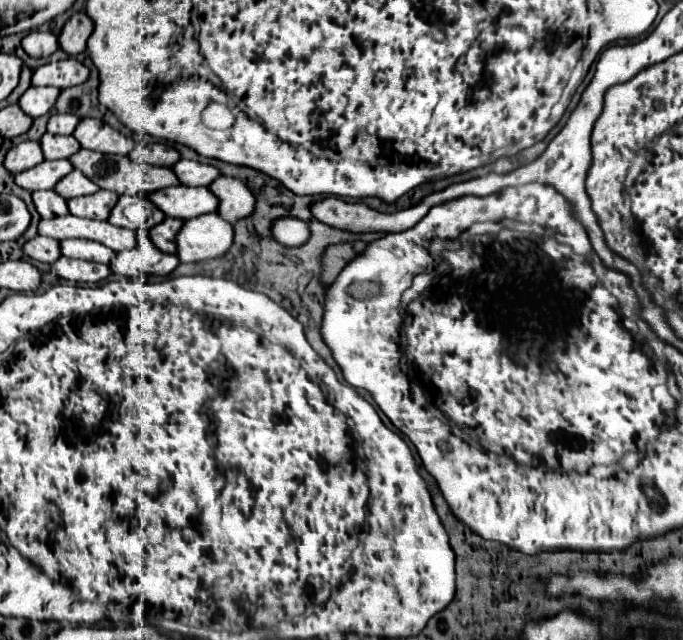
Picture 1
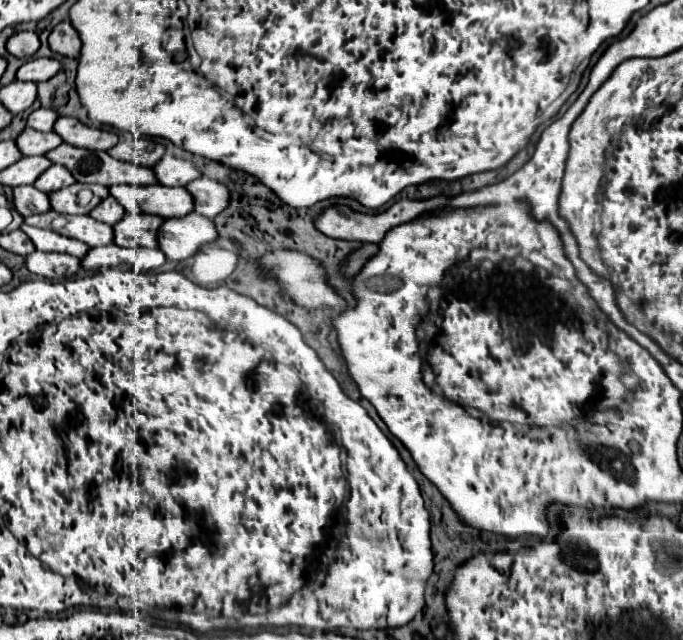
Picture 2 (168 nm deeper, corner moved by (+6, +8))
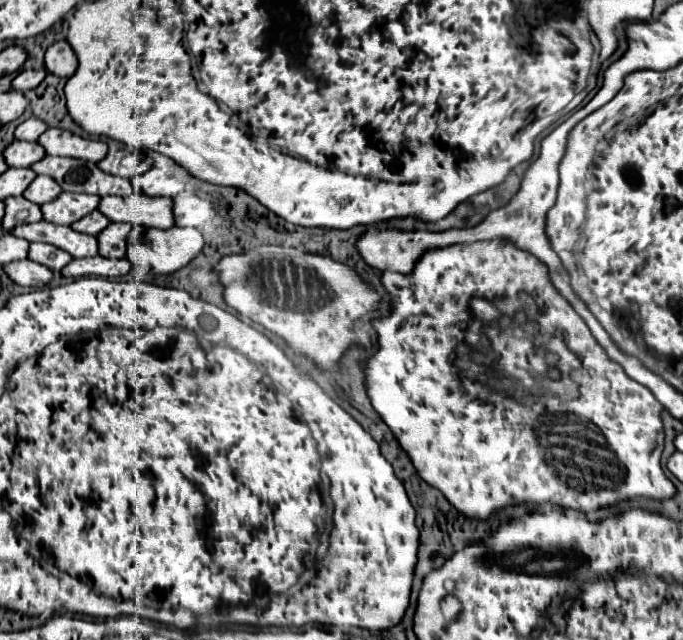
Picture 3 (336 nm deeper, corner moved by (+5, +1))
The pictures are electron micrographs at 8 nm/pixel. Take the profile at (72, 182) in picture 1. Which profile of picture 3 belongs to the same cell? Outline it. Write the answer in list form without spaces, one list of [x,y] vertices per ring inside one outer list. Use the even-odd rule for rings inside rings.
[[[37,175],[35,181],[27,187],[27,191],[23,193],[25,199],[37,203],[37,205],[43,205],[43,203],[49,203],[53,201],[55,197],[59,197],[63,189],[59,189],[59,183],[53,179],[53,177],[47,177],[47,175]]]

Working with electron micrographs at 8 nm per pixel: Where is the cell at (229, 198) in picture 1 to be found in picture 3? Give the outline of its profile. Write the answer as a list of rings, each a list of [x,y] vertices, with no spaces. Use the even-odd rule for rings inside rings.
[[[179,193],[173,197],[175,201],[175,225],[179,227],[203,227],[207,225],[213,217],[215,217],[215,209],[211,205],[211,201],[201,199],[195,193]]]

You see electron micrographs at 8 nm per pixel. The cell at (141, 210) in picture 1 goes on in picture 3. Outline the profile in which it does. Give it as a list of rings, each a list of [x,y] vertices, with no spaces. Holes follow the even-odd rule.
[[[93,211],[93,213],[89,213],[87,217],[83,217],[83,219],[79,219],[79,221],[75,221],[71,227],[75,229],[75,231],[81,231],[81,233],[89,233],[89,235],[99,235],[107,225],[109,225],[111,221],[107,219],[107,217],[103,217],[103,213],[99,213],[99,211]]]

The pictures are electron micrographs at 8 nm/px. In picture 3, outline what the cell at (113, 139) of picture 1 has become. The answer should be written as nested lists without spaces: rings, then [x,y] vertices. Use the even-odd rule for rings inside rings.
[[[51,127],[41,137],[39,143],[47,151],[47,155],[61,155],[61,157],[75,157],[83,161],[99,163],[107,155],[107,143],[85,139],[79,135],[73,135],[71,131]]]

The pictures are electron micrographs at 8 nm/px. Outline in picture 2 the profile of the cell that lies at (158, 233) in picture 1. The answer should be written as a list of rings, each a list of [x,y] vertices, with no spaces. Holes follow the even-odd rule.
[[[126,214],[114,224],[114,244],[116,246],[142,246],[158,248],[156,232],[162,226],[162,218],[148,214]]]

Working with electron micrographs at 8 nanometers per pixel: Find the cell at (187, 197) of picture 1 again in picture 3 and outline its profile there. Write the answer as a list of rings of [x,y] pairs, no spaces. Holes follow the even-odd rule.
[[[135,193],[131,197],[101,197],[99,211],[111,221],[125,221],[137,227],[167,229],[173,221],[173,199],[171,197],[147,197]]]

